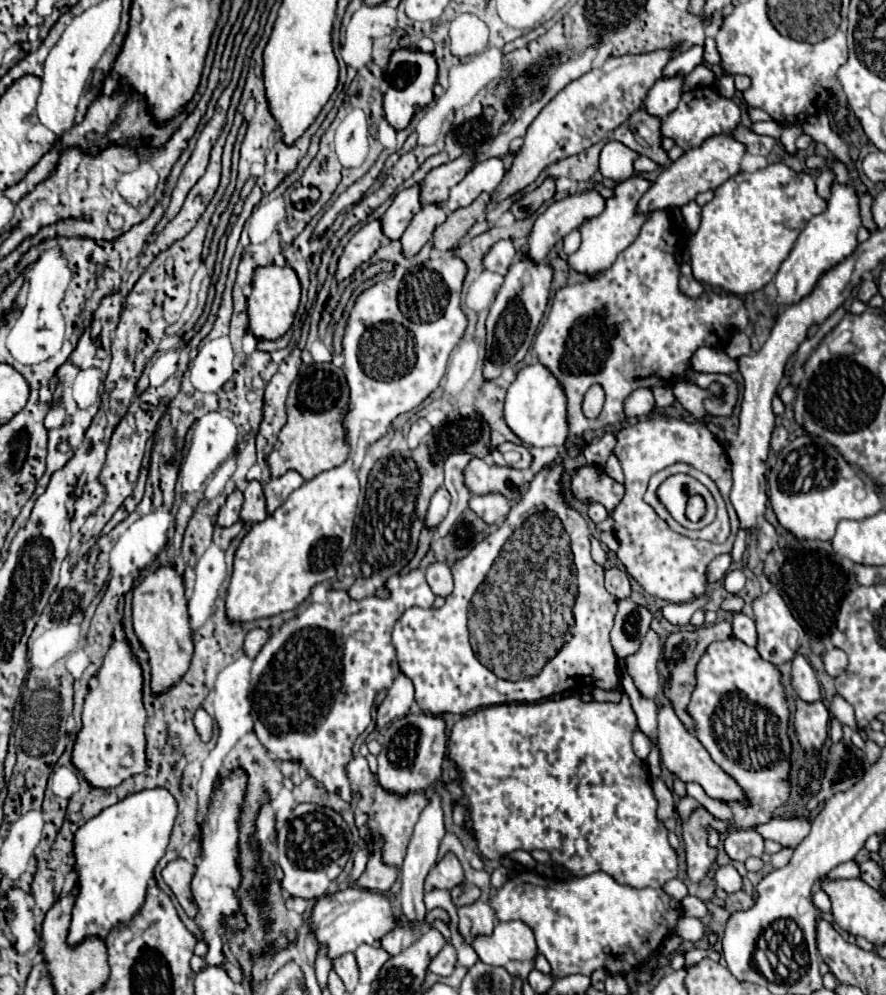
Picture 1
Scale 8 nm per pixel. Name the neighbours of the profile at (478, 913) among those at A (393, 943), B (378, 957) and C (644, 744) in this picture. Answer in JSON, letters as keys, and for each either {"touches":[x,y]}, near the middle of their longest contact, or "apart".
{"A":"apart","B":"apart","C":"apart"}

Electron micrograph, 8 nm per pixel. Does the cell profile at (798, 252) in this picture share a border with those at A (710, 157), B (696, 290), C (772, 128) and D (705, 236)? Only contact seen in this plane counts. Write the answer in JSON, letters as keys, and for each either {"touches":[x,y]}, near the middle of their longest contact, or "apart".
{"A":"apart","B":"apart","C":"apart","D":{"touches":[797,237]}}

